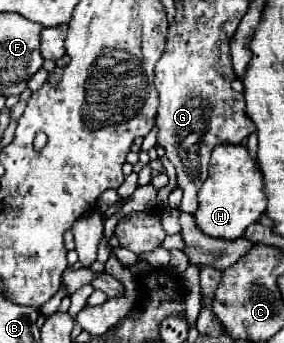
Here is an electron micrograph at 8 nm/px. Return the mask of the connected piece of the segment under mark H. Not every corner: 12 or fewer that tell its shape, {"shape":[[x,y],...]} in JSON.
{"shape":[[217,145],[195,225],[235,241],[265,213],[245,145]]}

